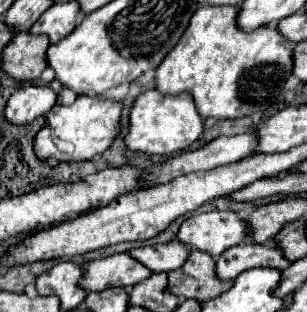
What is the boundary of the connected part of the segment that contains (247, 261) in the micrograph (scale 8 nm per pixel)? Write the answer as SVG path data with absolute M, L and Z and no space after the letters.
M275 240L271 244L245 242L221 254L221 258L217 260L217 270L219 270L217 276L221 280L233 280L247 268L269 266L269 268L285 270L289 264L291 262L283 258L283 252L279 252L279 246L275 244Z

